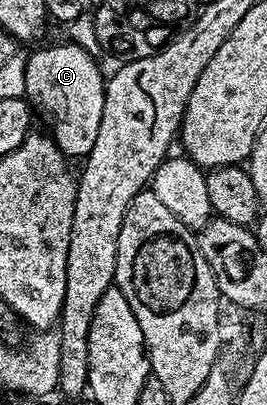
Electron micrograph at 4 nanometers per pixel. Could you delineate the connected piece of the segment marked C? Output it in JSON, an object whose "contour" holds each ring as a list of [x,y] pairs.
{"contour":[[[57,43],[54,47],[41,47],[25,60],[25,93],[24,98],[38,112],[45,114],[45,123],[51,129],[55,145],[67,157],[84,157],[95,149],[95,137],[99,137],[99,121],[103,121],[103,101],[107,79],[97,68],[97,63],[81,47],[73,43]]]}

